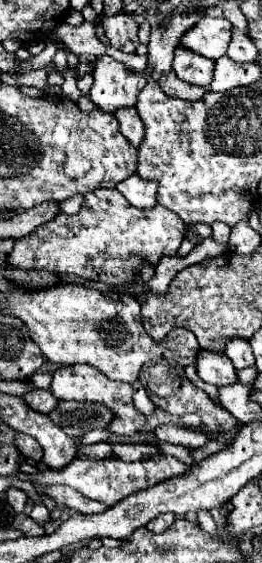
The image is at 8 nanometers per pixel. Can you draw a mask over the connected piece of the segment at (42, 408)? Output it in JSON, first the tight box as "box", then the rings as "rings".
{"box":[23,389,59,413],"rings":[[[33,389],[23,399],[27,401],[27,405],[31,409],[35,409],[39,413],[51,413],[59,405],[59,401],[51,395],[51,391],[43,391],[43,389]]]}

